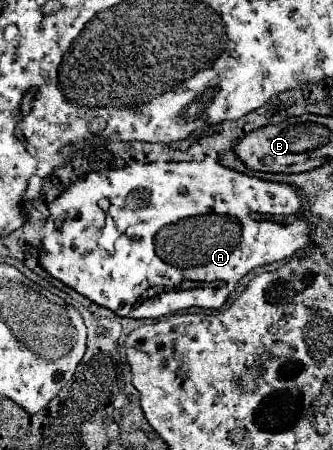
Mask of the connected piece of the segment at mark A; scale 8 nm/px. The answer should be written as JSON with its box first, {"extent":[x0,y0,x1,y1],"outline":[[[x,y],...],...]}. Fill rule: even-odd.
{"extent":[39,161,311,319],"outline":[[[155,161],[91,171],[83,179],[73,181],[49,203],[49,219],[57,227],[47,227],[41,239],[43,251],[47,251],[47,255],[39,253],[41,267],[93,303],[111,309],[119,317],[133,319],[157,319],[189,307],[219,309],[241,277],[253,267],[291,257],[309,243],[311,231],[311,225],[301,217],[301,193],[297,187],[261,181],[207,161]],[[105,199],[111,203],[107,213],[101,205]],[[105,215],[115,219],[117,231],[121,233],[113,255],[97,245]],[[213,281],[225,281],[227,287],[213,289],[209,287]]]}

